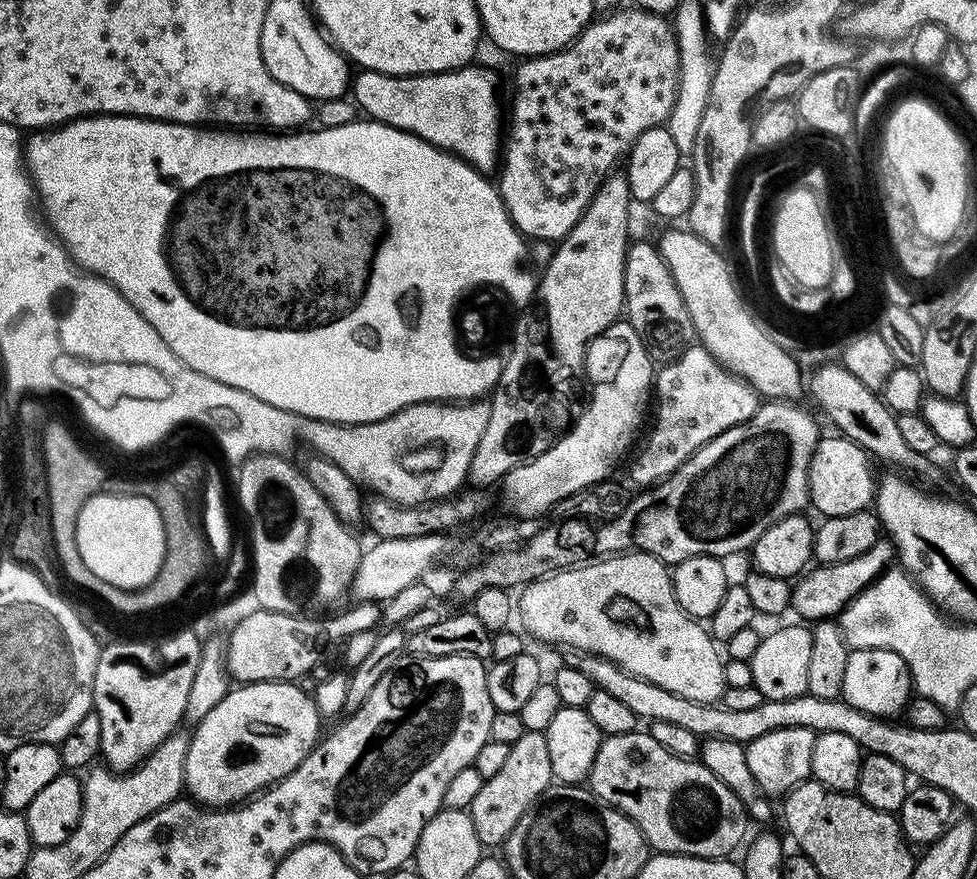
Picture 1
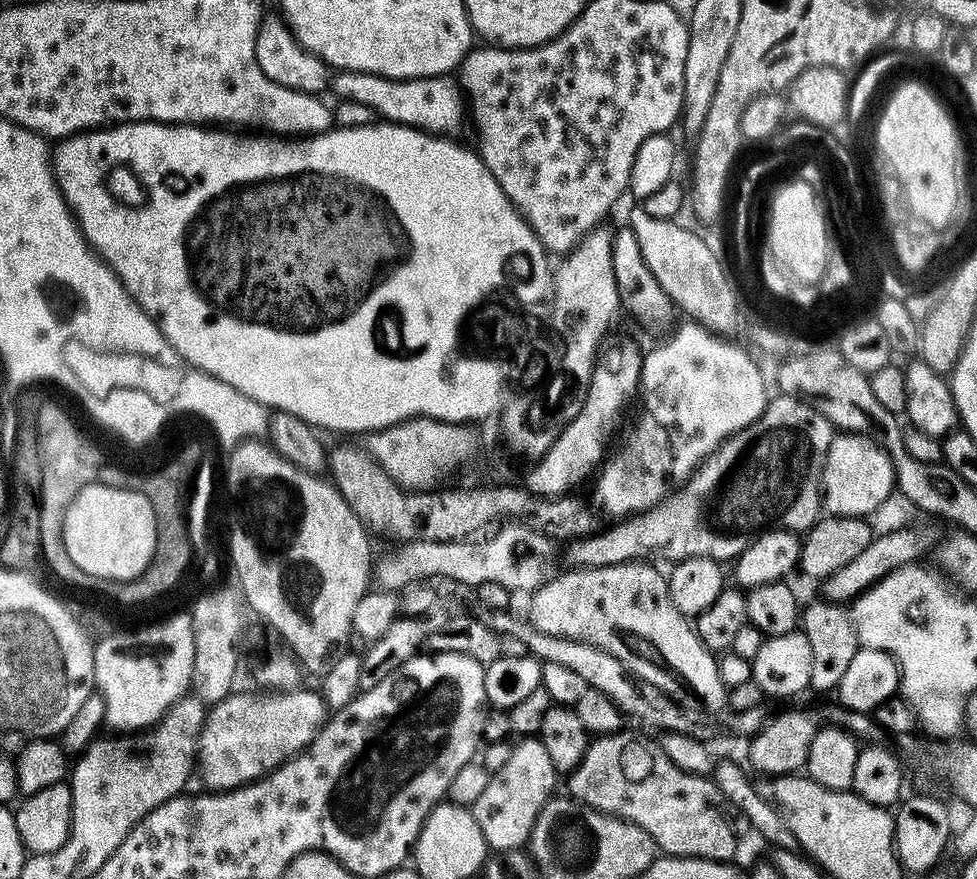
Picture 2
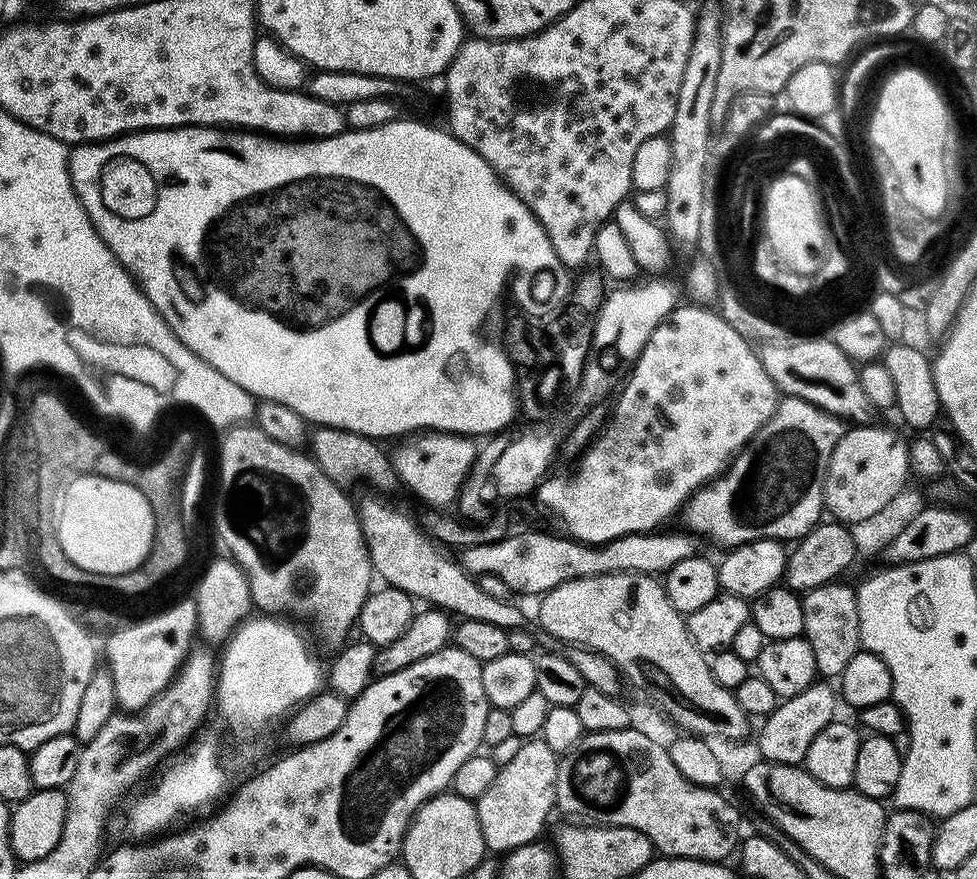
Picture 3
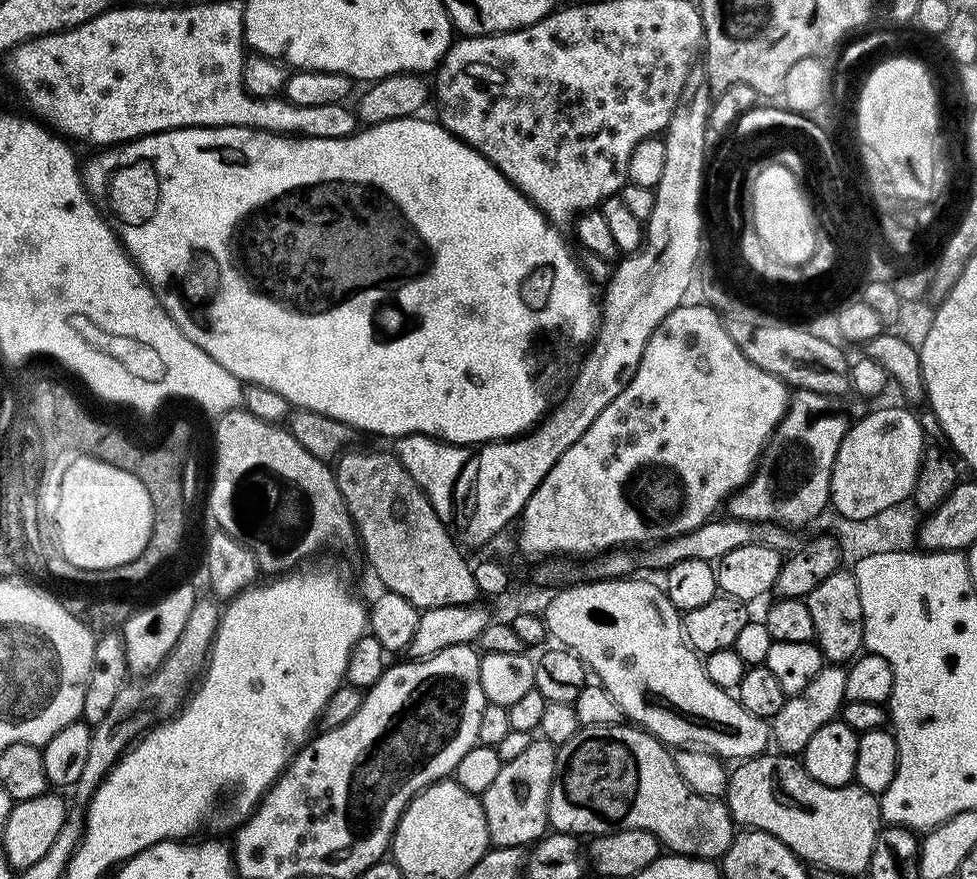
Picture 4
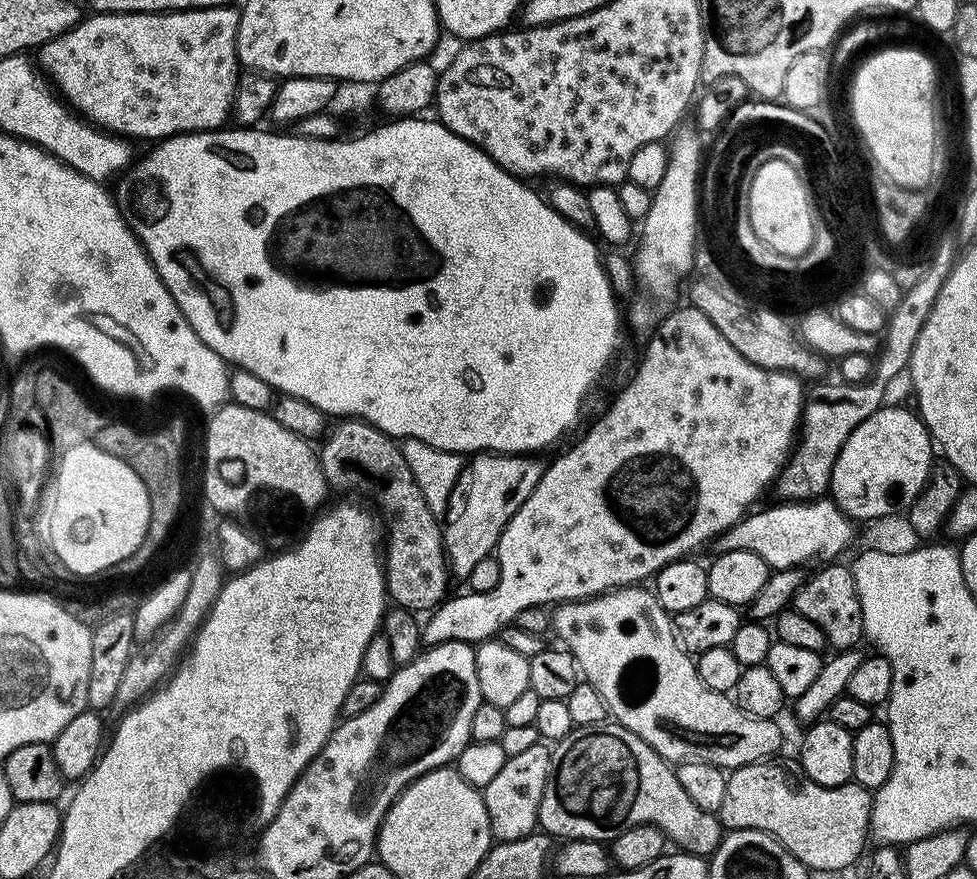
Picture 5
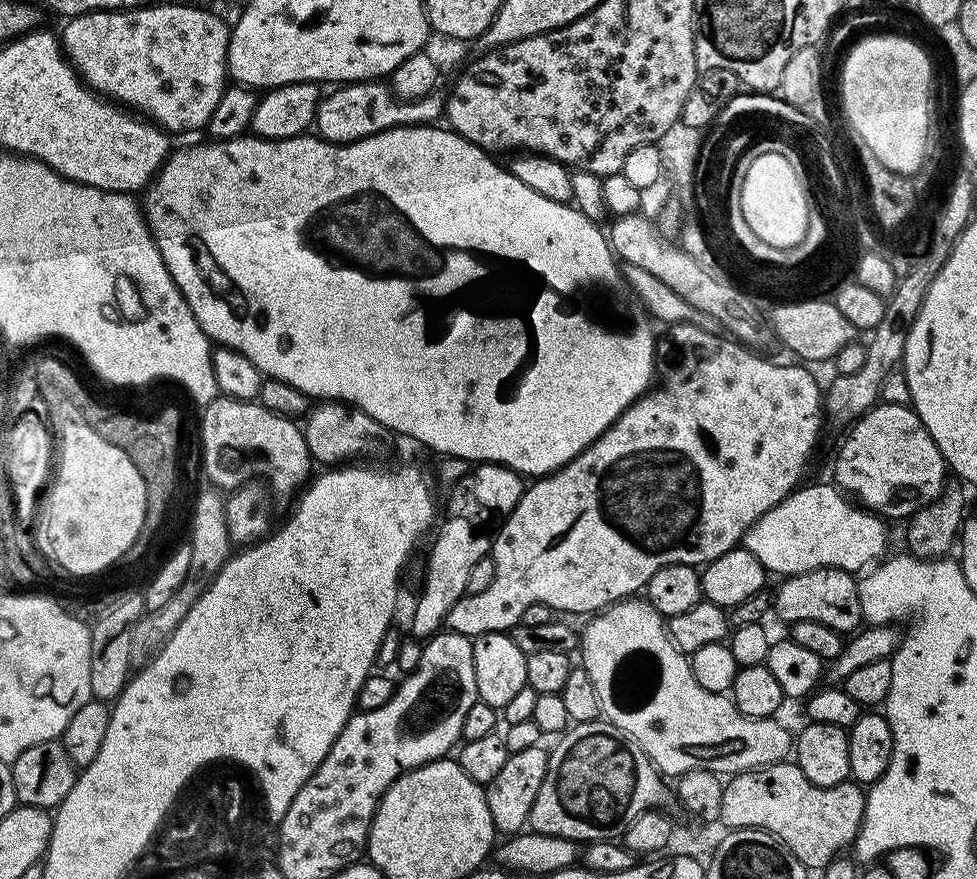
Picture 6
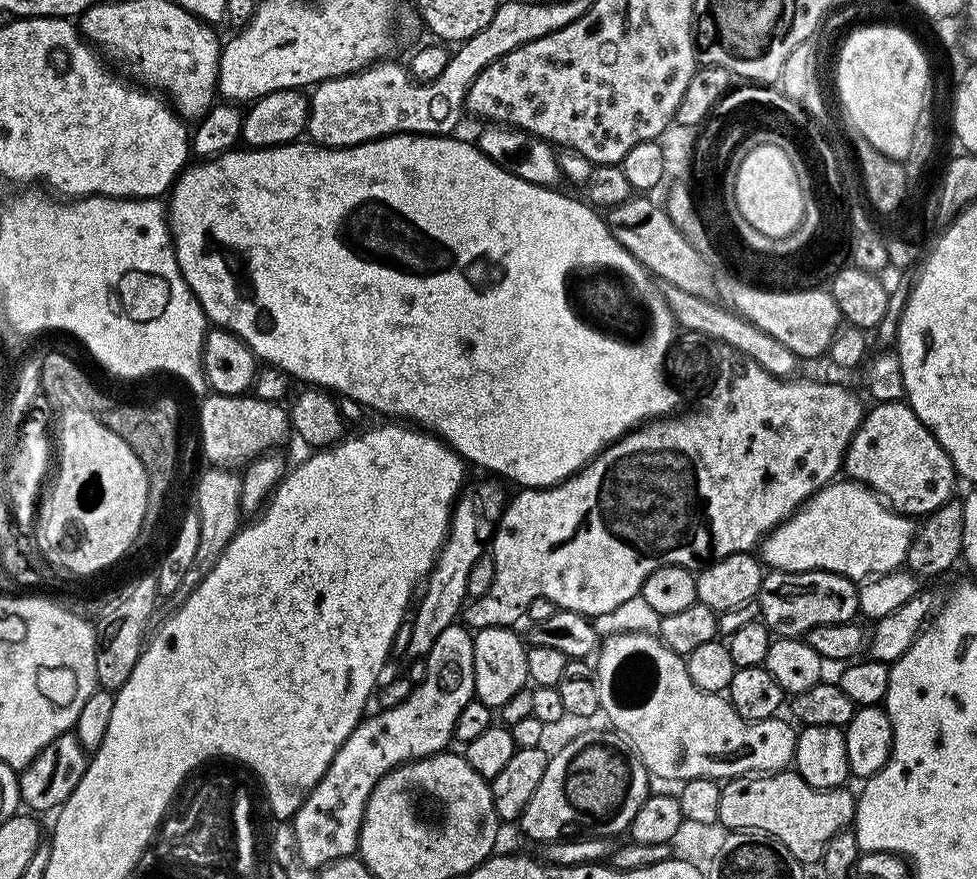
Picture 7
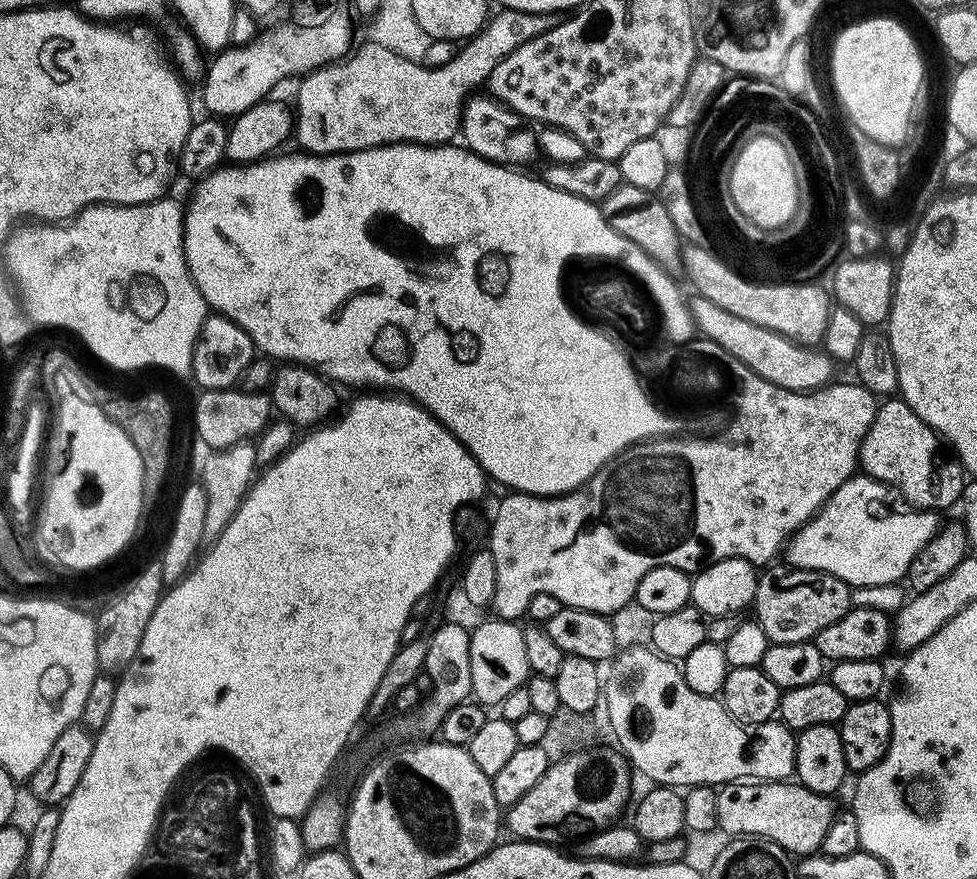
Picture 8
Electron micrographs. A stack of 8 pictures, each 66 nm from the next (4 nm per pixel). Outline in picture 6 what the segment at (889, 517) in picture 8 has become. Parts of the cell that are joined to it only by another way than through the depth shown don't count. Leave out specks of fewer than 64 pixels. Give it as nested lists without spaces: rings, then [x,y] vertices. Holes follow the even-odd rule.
[[[835,483],[807,484],[764,514],[745,534],[743,547],[762,562],[765,573],[777,572],[780,578],[819,568],[840,568],[856,574],[859,568],[875,565],[888,548],[889,525],[841,492]]]

